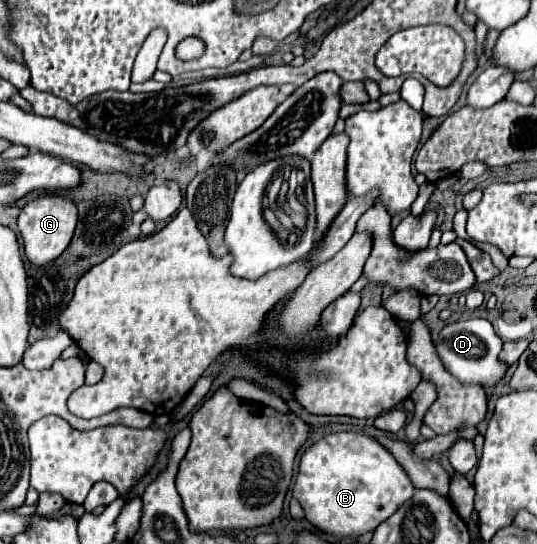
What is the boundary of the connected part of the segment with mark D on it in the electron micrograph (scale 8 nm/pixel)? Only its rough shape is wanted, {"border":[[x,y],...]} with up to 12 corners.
{"border":[[484,318],[448,324],[436,352],[460,382],[506,374],[502,340]]}

